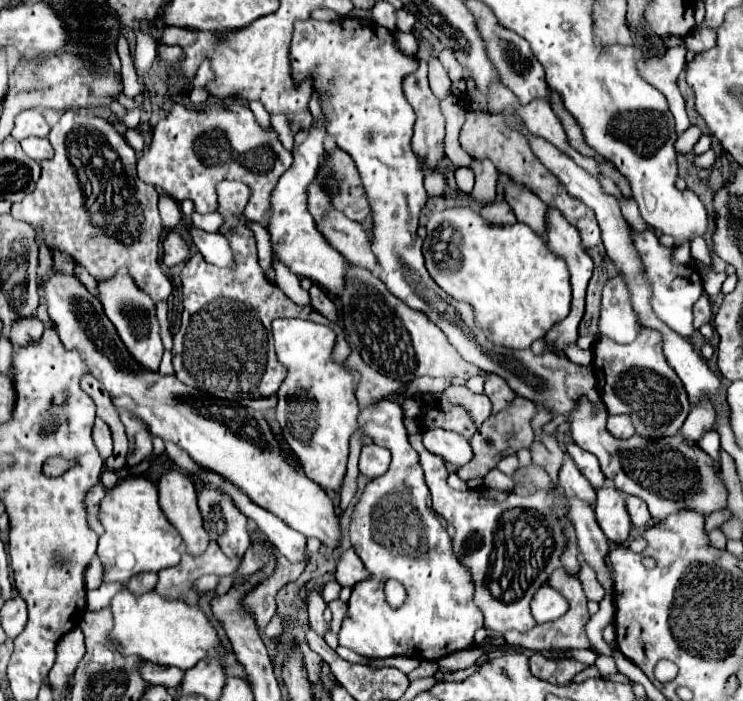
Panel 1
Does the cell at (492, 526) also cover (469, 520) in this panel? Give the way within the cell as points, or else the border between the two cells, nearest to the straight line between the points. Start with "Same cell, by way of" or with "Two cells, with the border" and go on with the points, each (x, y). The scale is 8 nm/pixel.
Same cell, by way of (480, 520)

